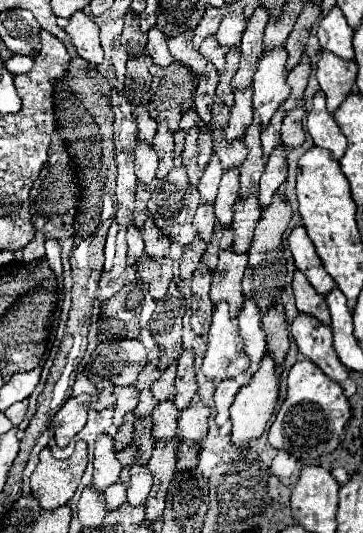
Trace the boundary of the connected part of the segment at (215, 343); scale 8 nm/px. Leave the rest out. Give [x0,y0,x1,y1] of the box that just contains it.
[202,304,248,382]

